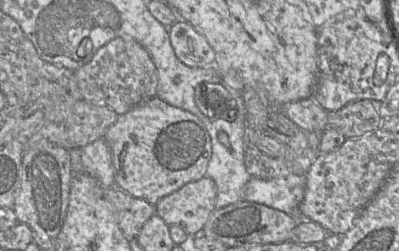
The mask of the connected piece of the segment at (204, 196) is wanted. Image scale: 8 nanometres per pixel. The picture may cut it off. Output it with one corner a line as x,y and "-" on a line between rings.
204,176
161,198
155,205
156,214
167,225
180,225
188,234
195,235
202,232
215,209
216,195
215,182

